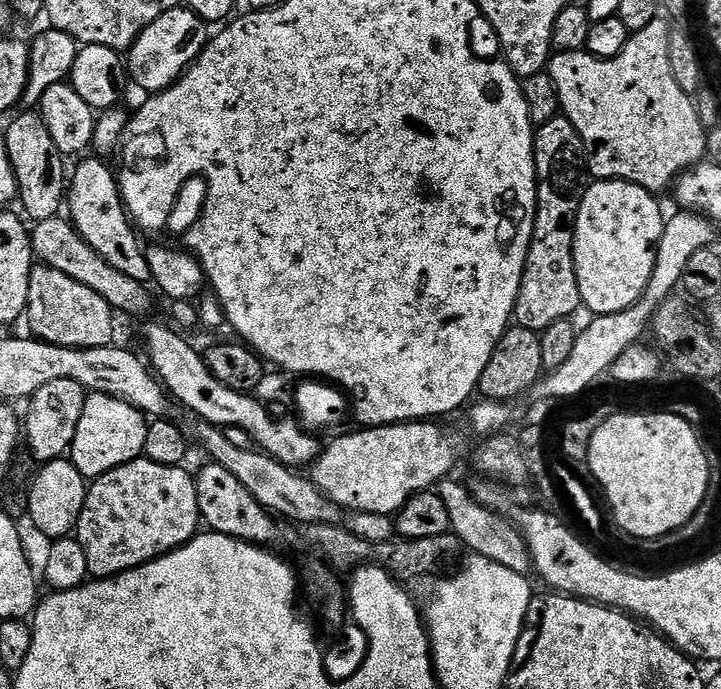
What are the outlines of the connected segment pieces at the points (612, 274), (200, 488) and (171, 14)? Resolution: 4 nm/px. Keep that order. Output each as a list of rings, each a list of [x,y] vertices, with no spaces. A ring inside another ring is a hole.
[[[596,180],[585,187],[574,230],[574,262],[580,303],[585,309],[589,308],[593,317],[618,314],[619,311],[634,306],[646,290],[654,273],[666,221],[666,213],[660,209],[656,200],[659,199],[653,193],[625,180]]]
[[[211,462],[205,465],[205,468],[200,473],[197,471],[194,476],[201,521],[211,531],[221,532],[223,536],[234,536],[248,544],[268,546],[276,536],[277,521],[250,494],[250,490],[246,490],[246,486],[242,486],[238,478],[230,474],[230,470]]]
[[[181,6],[174,10],[166,10],[142,34],[126,53],[126,67],[133,85],[144,91],[144,94],[155,94],[164,92],[175,84],[188,67],[202,54],[202,50],[210,39],[209,25],[198,14],[194,14],[187,8]]]

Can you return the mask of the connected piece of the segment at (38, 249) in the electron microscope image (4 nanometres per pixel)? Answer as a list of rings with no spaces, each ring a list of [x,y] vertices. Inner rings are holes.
[[[63,215],[45,220],[37,220],[31,225],[32,254],[43,267],[59,270],[66,278],[74,278],[74,282],[82,282],[82,286],[90,286],[94,294],[102,294],[106,302],[117,313],[125,312],[128,316],[144,316],[152,308],[152,296],[145,285],[134,282],[134,278],[126,278],[126,274],[114,270],[110,262],[98,258],[94,250],[76,233],[71,219]]]

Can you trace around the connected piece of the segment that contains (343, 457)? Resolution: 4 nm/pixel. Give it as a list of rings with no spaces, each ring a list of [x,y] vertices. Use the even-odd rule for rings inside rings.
[[[405,422],[402,424],[386,424],[383,428],[365,427],[360,432],[349,431],[347,435],[336,439],[329,439],[329,444],[323,445],[320,457],[316,463],[311,465],[310,479],[313,484],[318,486],[318,490],[326,498],[333,500],[339,508],[347,510],[349,513],[365,512],[366,514],[386,514],[395,517],[396,513],[402,510],[402,506],[406,506],[406,502],[410,502],[410,498],[414,498],[414,494],[426,492],[435,489],[441,481],[449,479],[453,475],[452,467],[460,460],[460,455],[464,452],[464,440],[456,432],[451,432],[448,428],[443,428],[440,422]]]

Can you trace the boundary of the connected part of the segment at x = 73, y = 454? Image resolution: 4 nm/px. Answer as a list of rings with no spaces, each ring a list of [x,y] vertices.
[[[93,392],[85,399],[82,418],[78,418],[78,430],[74,434],[74,442],[70,449],[70,459],[75,468],[86,478],[95,478],[114,470],[118,466],[128,464],[132,460],[141,459],[146,446],[146,430],[149,421],[144,413],[134,406],[122,402],[113,396],[107,396],[101,392]]]

